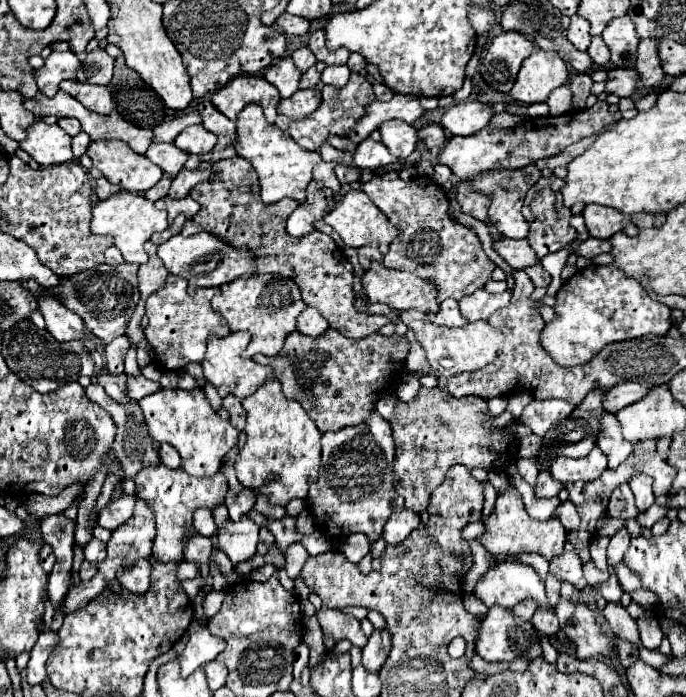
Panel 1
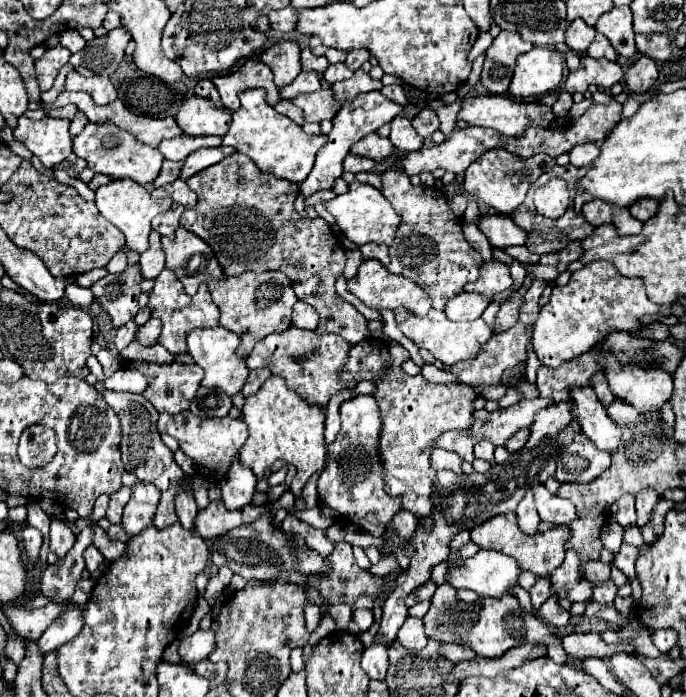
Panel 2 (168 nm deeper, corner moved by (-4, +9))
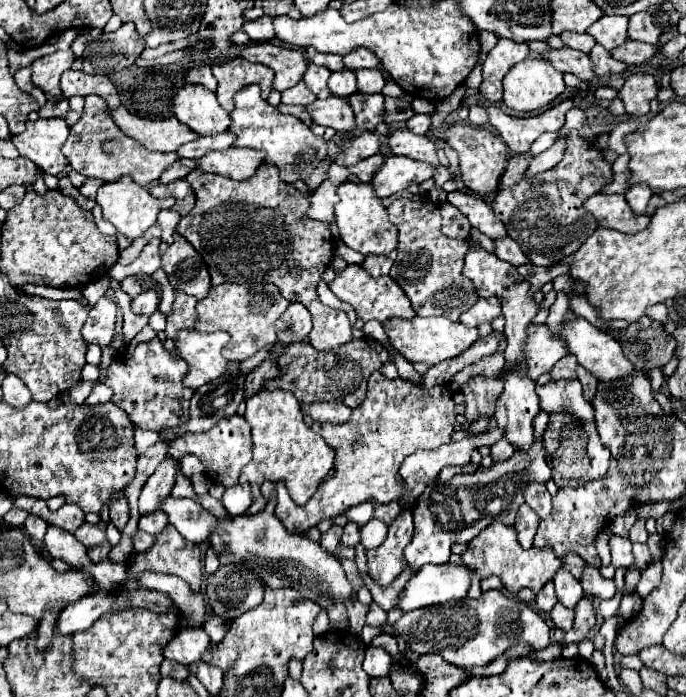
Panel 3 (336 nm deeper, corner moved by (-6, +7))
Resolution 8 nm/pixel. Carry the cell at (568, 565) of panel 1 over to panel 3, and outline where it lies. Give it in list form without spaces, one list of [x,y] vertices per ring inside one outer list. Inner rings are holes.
[[[560,569],[554,577],[554,585],[556,585],[556,595],[558,595],[558,601],[564,605],[564,607],[576,607],[576,603],[584,597],[584,589],[580,585],[578,579],[574,579],[572,575],[568,575],[568,571]]]

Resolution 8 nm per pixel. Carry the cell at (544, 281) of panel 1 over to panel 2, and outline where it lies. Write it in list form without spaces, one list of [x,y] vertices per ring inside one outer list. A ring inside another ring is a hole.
[[[510,247],[510,249],[506,249],[506,253],[512,257],[512,259],[516,259],[516,261],[520,261],[520,263],[530,263],[530,261],[534,261],[534,263],[538,263],[538,259],[526,249],[526,247]]]

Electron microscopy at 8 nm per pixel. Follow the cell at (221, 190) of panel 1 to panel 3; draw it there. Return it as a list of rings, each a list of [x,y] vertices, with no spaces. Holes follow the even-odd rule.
[[[268,163],[260,167],[260,171],[252,179],[248,179],[248,183],[236,183],[232,179],[224,179],[222,175],[208,175],[202,169],[194,169],[192,173],[188,173],[186,181],[196,193],[196,207],[180,219],[176,231],[202,255],[204,263],[208,265],[212,287],[222,283],[274,283],[280,289],[282,297],[302,303],[312,313],[314,327],[308,335],[312,347],[316,347],[318,351],[328,351],[352,339],[352,327],[346,313],[322,305],[316,293],[316,285],[322,279],[324,269],[332,261],[334,243],[328,223],[308,217],[310,197],[302,195],[290,183],[284,183],[278,177],[276,167]]]

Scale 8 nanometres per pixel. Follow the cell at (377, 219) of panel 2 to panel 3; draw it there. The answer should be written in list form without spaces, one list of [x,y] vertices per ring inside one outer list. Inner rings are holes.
[[[346,181],[338,187],[340,203],[334,207],[336,225],[340,239],[354,251],[362,255],[390,255],[398,247],[398,229],[390,223],[386,207],[372,191],[370,183],[352,183]]]

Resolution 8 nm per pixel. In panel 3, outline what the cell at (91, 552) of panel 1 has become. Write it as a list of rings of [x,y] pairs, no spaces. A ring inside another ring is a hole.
[[[136,531],[136,535],[134,535],[134,549],[136,551],[148,551],[152,545],[154,545],[154,535]]]

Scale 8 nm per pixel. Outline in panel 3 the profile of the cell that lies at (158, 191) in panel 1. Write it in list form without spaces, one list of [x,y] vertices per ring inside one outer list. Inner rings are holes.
[[[178,159],[172,167],[168,167],[162,175],[160,175],[160,183],[168,185],[172,181],[178,181],[178,179],[184,179],[194,167],[198,167],[198,161],[190,161],[190,159]]]

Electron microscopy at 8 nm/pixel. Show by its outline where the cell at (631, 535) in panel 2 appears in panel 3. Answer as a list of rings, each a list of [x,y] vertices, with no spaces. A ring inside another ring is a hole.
[[[634,543],[634,563],[632,563],[632,569],[644,571],[650,565],[650,559],[652,559],[652,555],[650,555],[646,543]]]

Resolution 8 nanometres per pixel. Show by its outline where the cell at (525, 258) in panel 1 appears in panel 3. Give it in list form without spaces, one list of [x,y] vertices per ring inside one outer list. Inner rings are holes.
[[[454,191],[448,193],[448,203],[452,203],[464,217],[468,217],[470,225],[480,229],[484,235],[488,235],[490,239],[500,239],[506,235],[504,225],[500,223],[500,219],[494,215],[492,207],[480,199],[480,197],[470,197],[468,193],[462,191]]]

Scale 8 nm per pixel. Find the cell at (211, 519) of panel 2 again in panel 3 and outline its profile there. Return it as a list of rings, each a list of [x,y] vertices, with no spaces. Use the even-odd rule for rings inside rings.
[[[170,495],[158,505],[158,509],[166,513],[168,523],[174,525],[190,543],[206,541],[212,527],[216,527],[216,517],[202,509],[194,499],[174,499]]]

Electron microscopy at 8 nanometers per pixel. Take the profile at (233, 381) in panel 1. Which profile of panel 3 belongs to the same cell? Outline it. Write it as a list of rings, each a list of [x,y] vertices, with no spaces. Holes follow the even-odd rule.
[[[178,331],[174,339],[176,353],[188,363],[188,373],[184,377],[184,387],[198,389],[200,385],[224,375],[228,361],[222,357],[222,347],[228,343],[230,335],[224,331],[198,333],[198,331]]]

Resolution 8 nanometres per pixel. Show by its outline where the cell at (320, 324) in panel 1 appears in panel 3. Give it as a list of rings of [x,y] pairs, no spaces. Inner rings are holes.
[[[290,303],[282,317],[276,321],[278,341],[284,345],[304,341],[312,331],[312,319],[302,303]]]

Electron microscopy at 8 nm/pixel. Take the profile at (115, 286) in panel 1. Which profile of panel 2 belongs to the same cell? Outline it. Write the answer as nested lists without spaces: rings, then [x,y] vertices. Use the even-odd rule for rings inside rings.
[[[128,265],[122,273],[108,273],[106,277],[98,279],[90,291],[100,307],[110,315],[112,325],[118,329],[130,319],[134,319],[138,307],[140,291],[140,269],[138,265]]]

